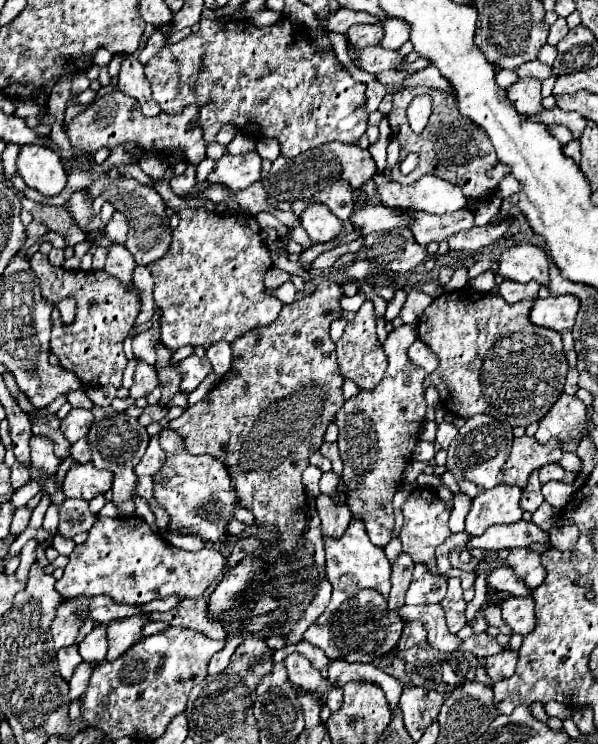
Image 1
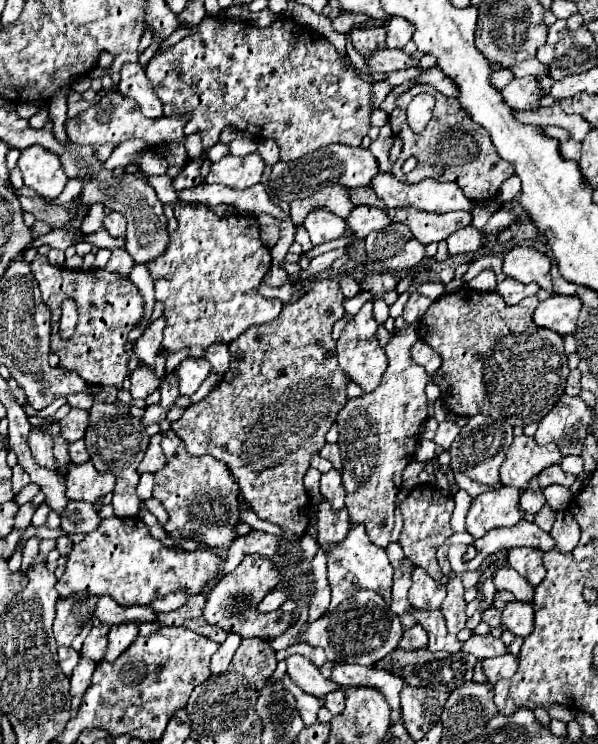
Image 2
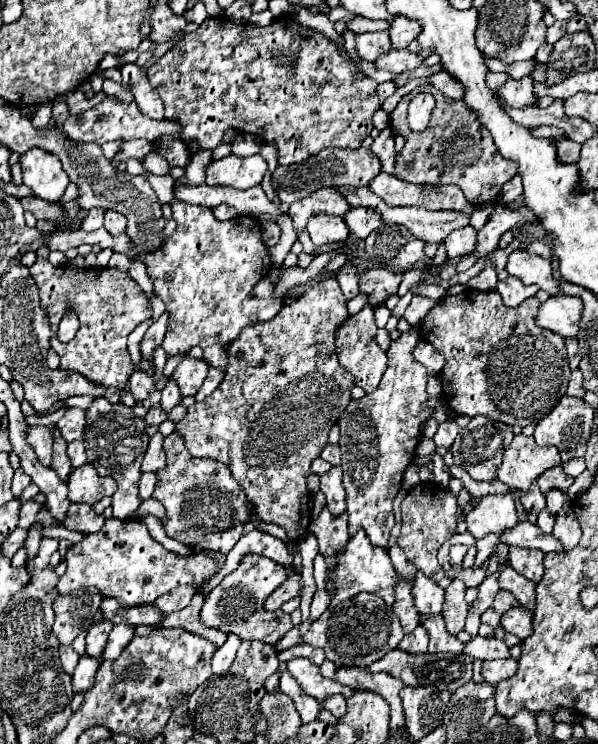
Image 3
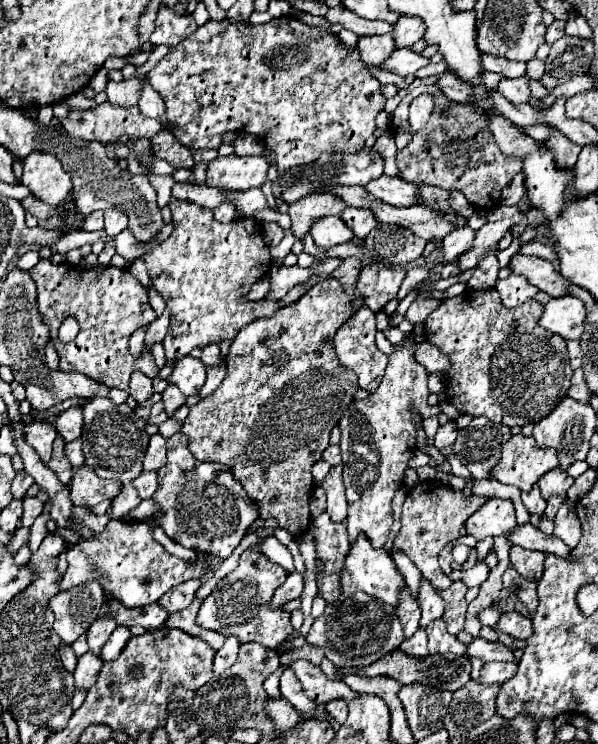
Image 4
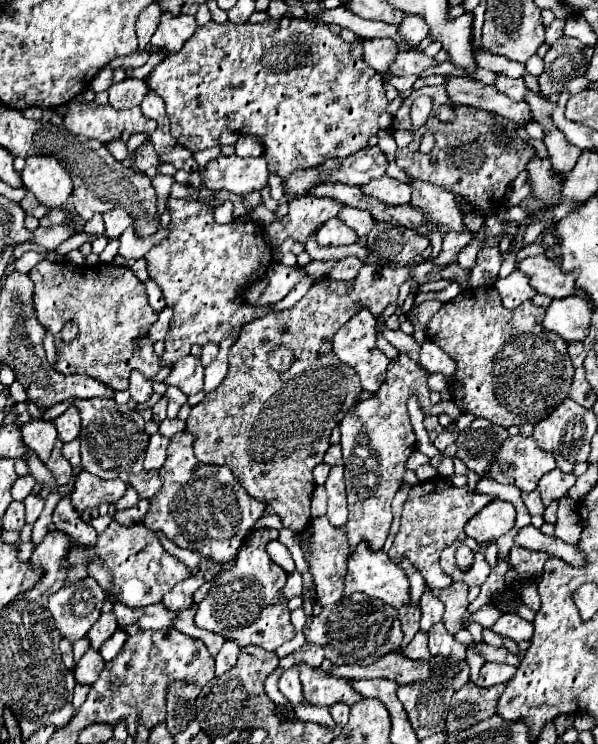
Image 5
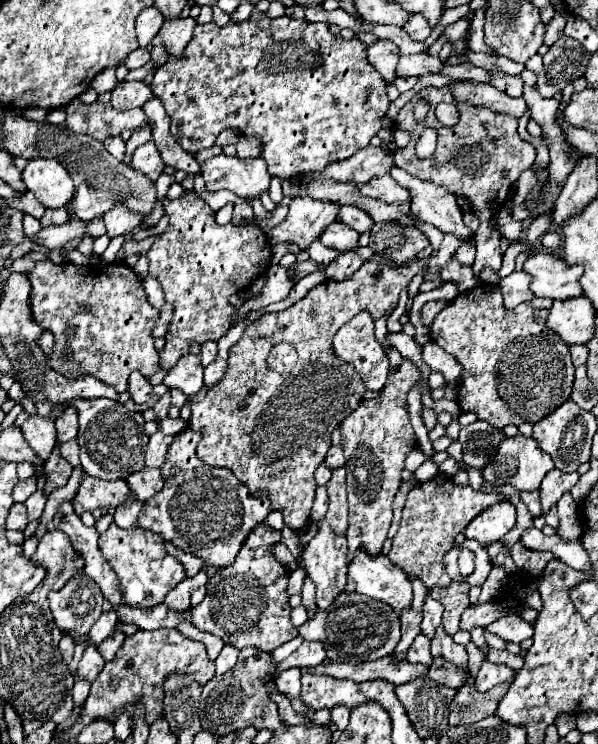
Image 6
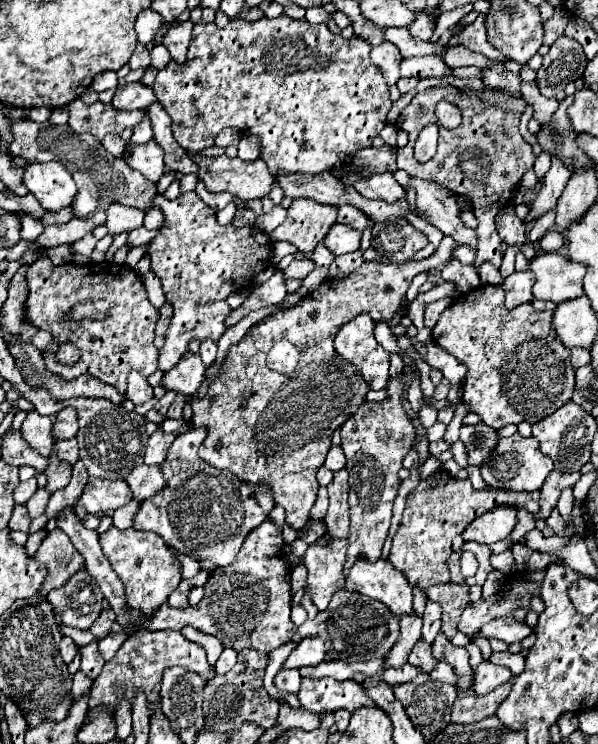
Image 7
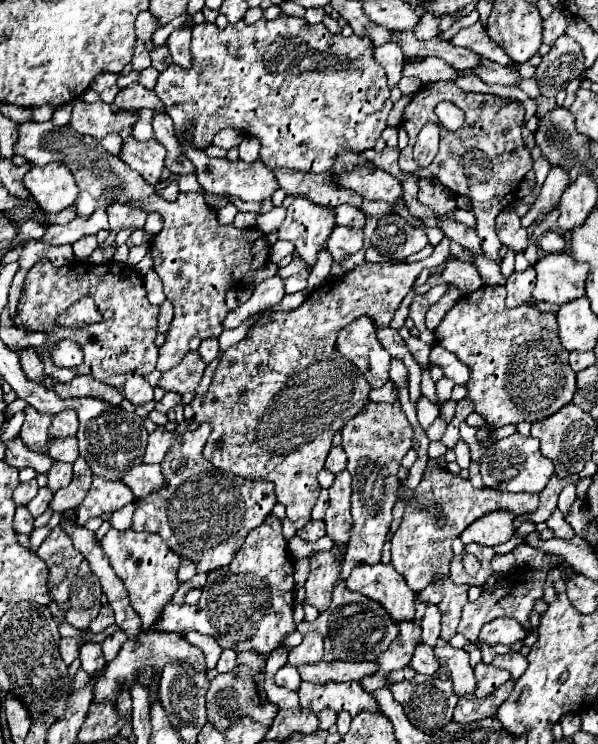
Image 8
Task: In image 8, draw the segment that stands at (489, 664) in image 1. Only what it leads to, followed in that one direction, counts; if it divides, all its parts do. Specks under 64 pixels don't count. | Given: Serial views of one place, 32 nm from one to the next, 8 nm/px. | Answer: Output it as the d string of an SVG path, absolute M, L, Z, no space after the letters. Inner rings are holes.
M482 662L474 666L474 674L478 678L478 688L476 688L478 698L490 696L498 686L502 686L510 678L506 670L500 670L494 664L482 664Z

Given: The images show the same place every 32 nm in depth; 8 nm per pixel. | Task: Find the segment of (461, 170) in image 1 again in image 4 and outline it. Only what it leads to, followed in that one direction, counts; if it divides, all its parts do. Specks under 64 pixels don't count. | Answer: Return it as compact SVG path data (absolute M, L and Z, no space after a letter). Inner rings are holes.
M418 86L408 96L404 96L392 114L392 130L410 128L408 106L420 94L434 96L434 112L428 124L420 132L412 134L412 142L406 148L398 150L396 162L400 166L400 176L412 184L432 184L444 190L458 190L472 206L480 210L496 208L504 186L520 172L520 160L514 160L514 156L504 156L500 152L488 124L484 124L484 116L480 116L472 104L452 102L438 86ZM442 110L448 112L448 118L442 118ZM426 140L430 140L428 150L424 150Z

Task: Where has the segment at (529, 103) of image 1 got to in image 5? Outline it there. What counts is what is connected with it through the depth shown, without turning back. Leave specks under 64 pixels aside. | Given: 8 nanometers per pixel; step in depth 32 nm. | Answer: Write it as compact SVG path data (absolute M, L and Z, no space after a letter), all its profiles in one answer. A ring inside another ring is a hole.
M498 74L494 86L496 86L502 94L510 96L512 100L524 100L526 86L524 86L524 80L522 80L522 78L508 78L508 76L504 76L504 74Z

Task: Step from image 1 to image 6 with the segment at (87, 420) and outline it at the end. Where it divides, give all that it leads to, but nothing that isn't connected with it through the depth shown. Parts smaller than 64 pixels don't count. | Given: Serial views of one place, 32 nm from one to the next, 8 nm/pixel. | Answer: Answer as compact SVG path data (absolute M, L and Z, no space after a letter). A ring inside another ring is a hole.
M72 406L64 408L54 422L56 422L58 442L68 442L68 440L76 438L76 434L78 434L78 412L76 412L76 408L72 408Z

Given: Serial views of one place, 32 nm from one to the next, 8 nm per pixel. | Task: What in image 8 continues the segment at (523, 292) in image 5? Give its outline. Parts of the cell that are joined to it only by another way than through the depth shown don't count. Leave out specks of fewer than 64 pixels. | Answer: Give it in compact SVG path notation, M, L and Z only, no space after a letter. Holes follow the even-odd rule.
M532 266L524 272L514 272L506 282L506 290L508 290L506 306L516 308L516 306L524 304L532 296L534 284L536 284L536 272Z

